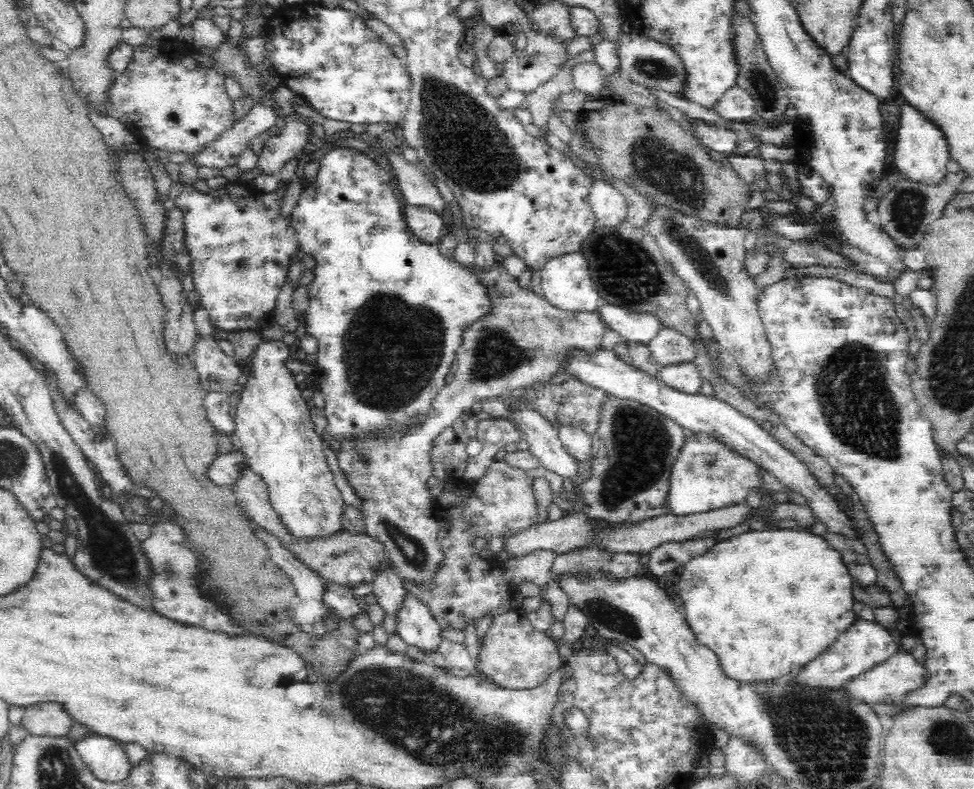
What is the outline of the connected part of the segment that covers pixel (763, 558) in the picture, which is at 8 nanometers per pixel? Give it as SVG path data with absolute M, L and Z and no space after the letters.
M747 527L745 530L735 532L734 536L728 539L716 541L710 548L706 548L702 554L692 556L690 560L683 564L679 569L680 581L676 585L676 591L683 600L683 614L689 627L694 631L696 638L712 649L719 658L720 664L724 672L734 680L742 682L750 682L750 680L770 680L776 676L784 676L786 672L790 672L796 664L802 667L809 660L818 656L820 652L824 652L824 648L828 648L830 644L834 644L834 640L838 638L841 632L844 632L854 621L857 620L854 610L853 588L855 586L854 579L846 564L842 561L840 551L830 547L822 535L813 534L812 531L802 528L780 528L780 527L764 527L759 528Z

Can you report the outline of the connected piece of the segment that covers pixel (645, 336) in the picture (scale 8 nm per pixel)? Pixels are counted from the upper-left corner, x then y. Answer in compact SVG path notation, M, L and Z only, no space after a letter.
M601 302L597 312L604 326L618 332L625 340L647 344L661 327L658 319L648 314L634 313L608 302Z

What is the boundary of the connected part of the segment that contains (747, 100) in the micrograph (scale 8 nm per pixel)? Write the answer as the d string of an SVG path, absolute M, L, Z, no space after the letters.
M734 85L722 92L722 96L718 96L718 100L712 109L716 112L716 116L720 116L724 120L743 122L754 116L755 102L744 89Z

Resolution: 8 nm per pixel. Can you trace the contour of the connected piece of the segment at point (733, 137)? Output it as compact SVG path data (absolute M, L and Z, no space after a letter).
M701 120L691 121L695 125L701 146L705 145L709 149L716 150L716 152L734 156L739 145L739 133L704 123Z

